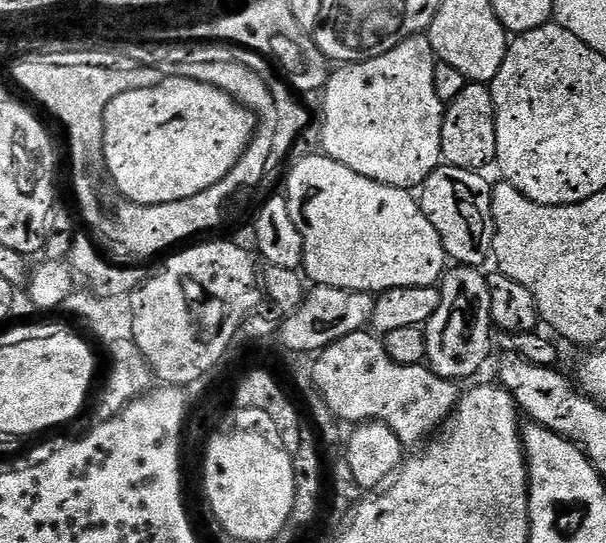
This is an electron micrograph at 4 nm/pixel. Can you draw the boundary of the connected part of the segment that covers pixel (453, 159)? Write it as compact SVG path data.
M466 83L459 99L445 106L443 131L441 132L441 159L446 165L463 167L474 171L484 170L484 165L492 166L497 160L497 116L493 106L493 90L485 83Z

